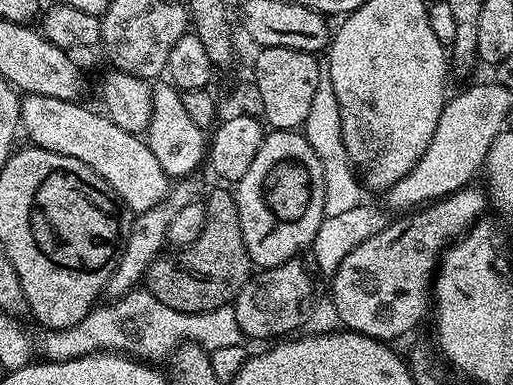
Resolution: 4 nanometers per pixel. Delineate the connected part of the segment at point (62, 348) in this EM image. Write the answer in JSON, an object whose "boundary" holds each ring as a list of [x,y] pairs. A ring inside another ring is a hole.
{"boundary":[[[145,288],[129,290],[123,298],[116,298],[107,301],[107,303],[107,306],[95,305],[88,312],[88,316],[84,320],[80,320],[80,324],[72,324],[72,328],[46,330],[42,338],[42,350],[46,353],[43,355],[51,362],[63,362],[89,354],[113,352],[115,354],[128,354],[131,358],[149,360],[151,363],[158,364],[161,363],[161,358],[162,361],[169,359],[170,355],[183,342],[195,342],[206,350],[217,352],[217,350],[232,349],[238,341],[243,341],[244,338],[240,324],[236,324],[234,307],[230,304],[199,314],[182,314],[176,308],[168,308],[168,304],[160,304],[160,300],[156,300],[156,296],[152,296],[152,292]]]}

